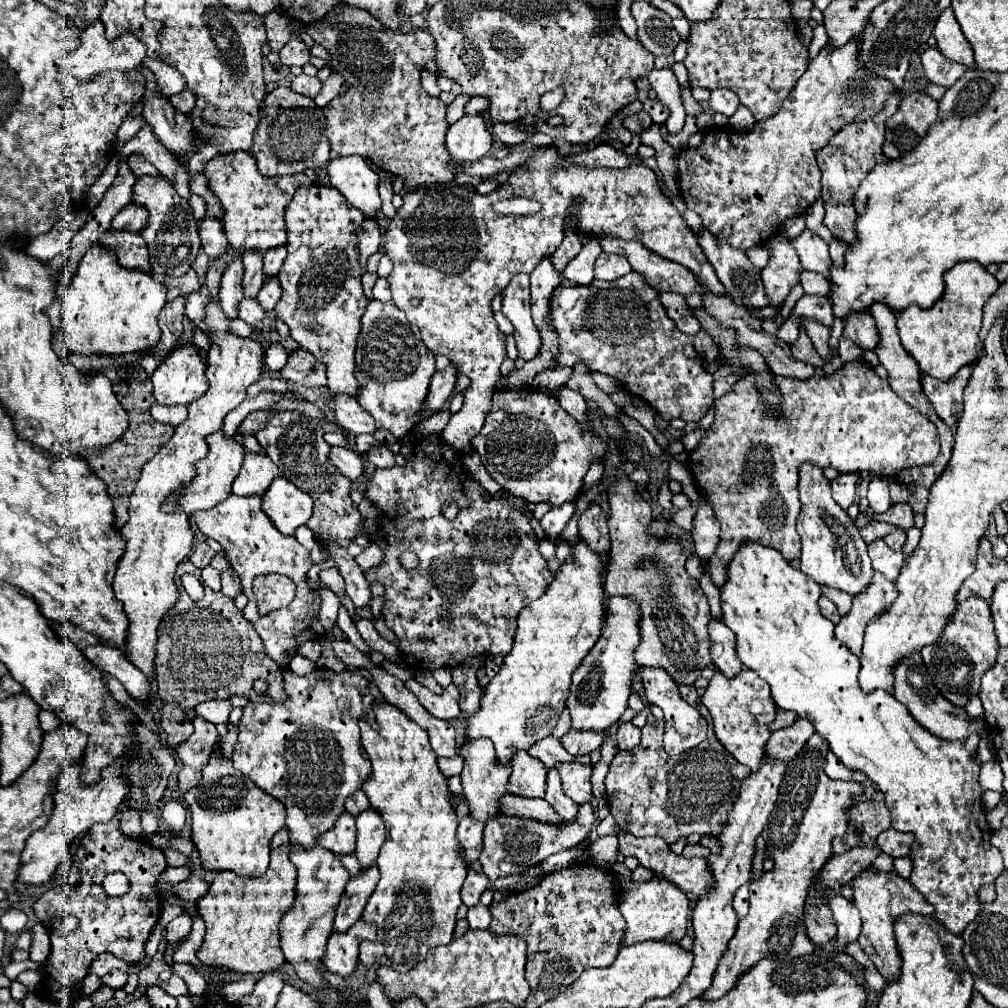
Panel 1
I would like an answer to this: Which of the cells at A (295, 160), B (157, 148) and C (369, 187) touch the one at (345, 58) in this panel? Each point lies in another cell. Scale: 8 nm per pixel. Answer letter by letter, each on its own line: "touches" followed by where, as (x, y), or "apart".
A: touches (325, 133)
B: apart
C: touches (351, 155)

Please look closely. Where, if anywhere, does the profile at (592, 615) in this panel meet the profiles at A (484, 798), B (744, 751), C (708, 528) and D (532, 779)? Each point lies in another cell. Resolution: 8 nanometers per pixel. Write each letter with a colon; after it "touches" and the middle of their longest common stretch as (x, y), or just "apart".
A: touches (493, 746)
B: apart
C: apart
D: touches (517, 751)

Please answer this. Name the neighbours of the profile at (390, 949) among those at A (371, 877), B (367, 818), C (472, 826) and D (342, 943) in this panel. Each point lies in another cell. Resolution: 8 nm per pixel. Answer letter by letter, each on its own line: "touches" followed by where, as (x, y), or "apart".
A: touches (374, 888)
B: touches (383, 826)
C: touches (460, 844)
D: touches (367, 939)

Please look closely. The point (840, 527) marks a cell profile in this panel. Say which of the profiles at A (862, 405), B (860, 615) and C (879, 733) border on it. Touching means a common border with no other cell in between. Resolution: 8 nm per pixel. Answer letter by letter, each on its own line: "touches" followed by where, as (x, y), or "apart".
A: touches (800, 502)
B: touches (867, 587)
C: touches (810, 577)

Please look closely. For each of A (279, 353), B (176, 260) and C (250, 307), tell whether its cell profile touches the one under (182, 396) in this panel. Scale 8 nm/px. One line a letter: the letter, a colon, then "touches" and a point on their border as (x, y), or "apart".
A: apart
B: apart
C: apart

